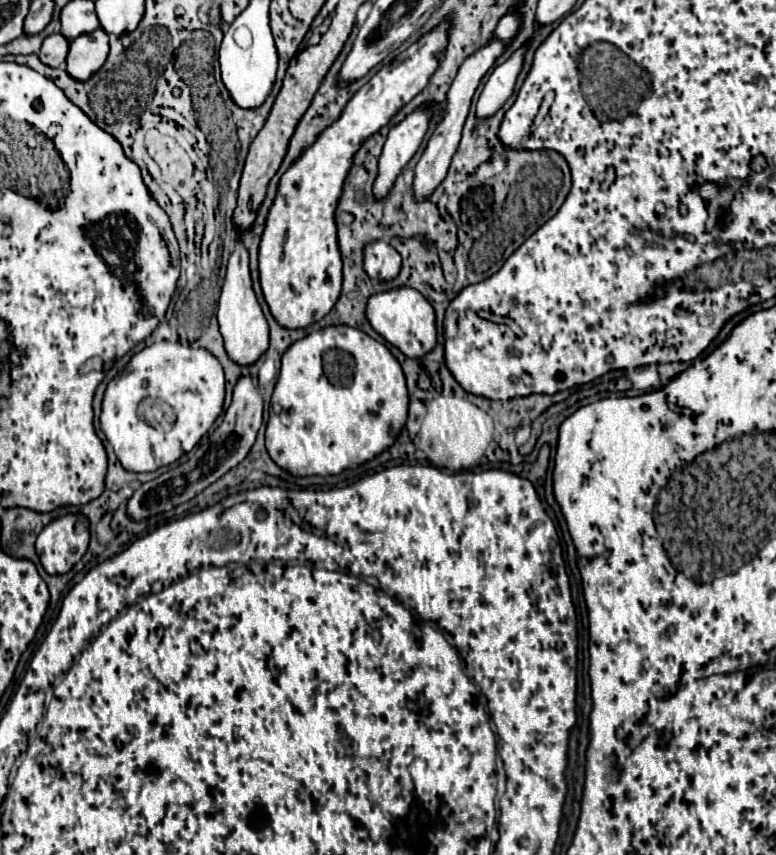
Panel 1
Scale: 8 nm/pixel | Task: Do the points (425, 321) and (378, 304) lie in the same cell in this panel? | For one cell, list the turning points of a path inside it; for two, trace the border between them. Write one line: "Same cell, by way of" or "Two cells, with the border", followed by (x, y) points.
Same cell, by way of (414, 317)

